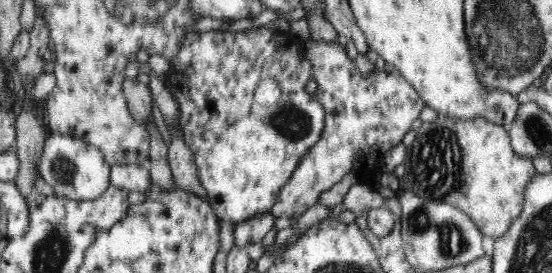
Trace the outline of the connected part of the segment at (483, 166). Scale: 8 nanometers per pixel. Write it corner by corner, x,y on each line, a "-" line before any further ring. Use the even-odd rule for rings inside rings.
439,115
433,122
423,122
408,154
411,156
411,169
409,168
407,179
413,185
413,192
424,200
459,207
467,213
482,235
493,240
507,233
513,220
519,217
523,209
525,186
536,174
533,159
521,157
513,150
508,131
483,118
459,120

